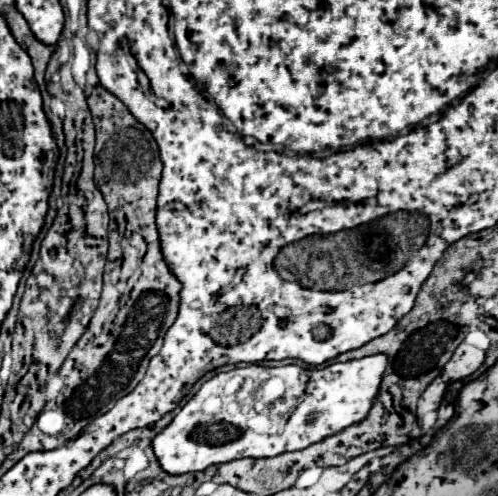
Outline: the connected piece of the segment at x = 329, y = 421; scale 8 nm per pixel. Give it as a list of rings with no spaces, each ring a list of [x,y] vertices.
[[[367,356],[361,360],[351,360],[343,364],[331,364],[325,368],[263,368],[257,364],[221,372],[207,380],[201,390],[181,408],[173,422],[155,436],[153,450],[161,462],[161,468],[169,474],[199,472],[211,464],[231,462],[237,458],[269,458],[283,452],[293,452],[307,448],[325,436],[333,436],[347,428],[349,424],[361,422],[379,392],[381,376],[387,366],[387,356]]]

